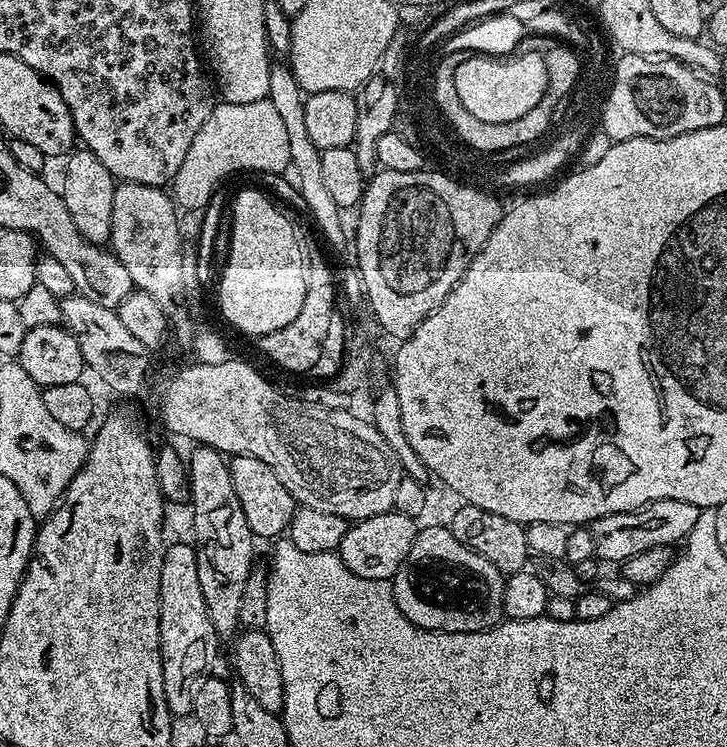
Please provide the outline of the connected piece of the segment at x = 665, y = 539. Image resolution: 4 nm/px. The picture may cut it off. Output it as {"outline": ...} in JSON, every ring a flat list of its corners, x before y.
{"outline":[[659,500,633,512,606,514,590,525,596,556,604,562,623,562,634,558,634,554,642,554,642,550,650,550,650,546,679,545,694,530,694,522,698,522,699,513,700,508,690,502]]}

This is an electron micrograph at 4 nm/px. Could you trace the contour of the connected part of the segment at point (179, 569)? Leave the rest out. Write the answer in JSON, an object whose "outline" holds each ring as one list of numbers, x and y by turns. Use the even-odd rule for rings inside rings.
{"outline":[[188,542,169,543,160,575,160,669,166,706,173,717,192,716,194,694,198,694,198,686,209,675,208,667,216,660,216,644,218,637,198,582,196,549]]}

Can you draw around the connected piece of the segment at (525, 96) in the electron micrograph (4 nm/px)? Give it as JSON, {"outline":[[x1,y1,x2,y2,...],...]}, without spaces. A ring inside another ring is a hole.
{"outline":[[539,51,523,52,507,56,472,54,468,62,454,71,454,90,458,90,462,106,474,118,482,118,482,122,514,122,514,118,522,118,526,110,542,102,548,85,548,67]]}

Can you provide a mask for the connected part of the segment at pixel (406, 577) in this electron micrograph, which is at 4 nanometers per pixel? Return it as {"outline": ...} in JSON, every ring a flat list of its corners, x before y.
{"outline":[[431,527,417,531,414,546,402,562,402,566,391,581,395,604,416,628,431,632,485,632,505,619,504,581,506,577,497,568,490,566,482,554,474,554,458,538,454,538,451,527]]}

